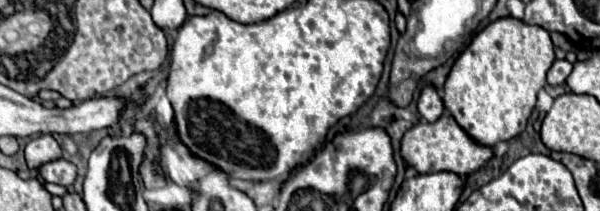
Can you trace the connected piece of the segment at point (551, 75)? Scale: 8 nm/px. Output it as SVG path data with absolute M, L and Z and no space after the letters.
M555 60L553 66L547 72L547 84L549 86L563 84L567 80L567 76L571 74L571 70L573 70L573 64L571 62L567 62L567 60Z

